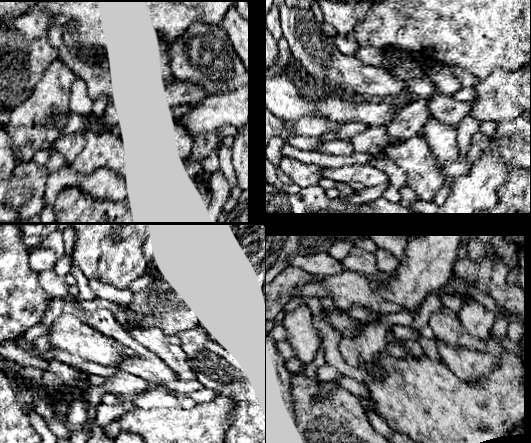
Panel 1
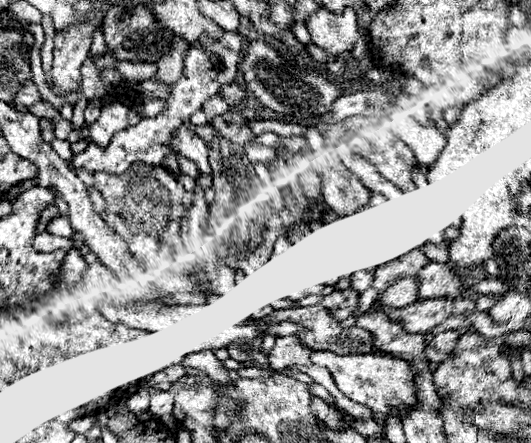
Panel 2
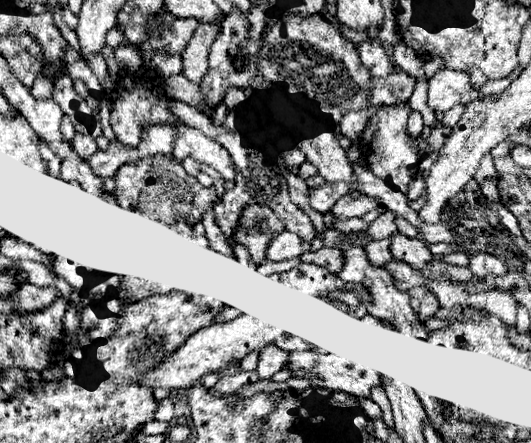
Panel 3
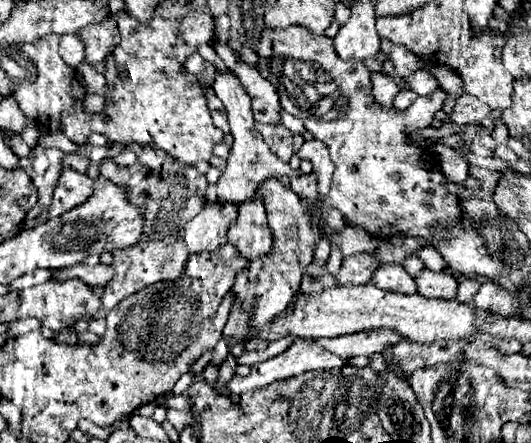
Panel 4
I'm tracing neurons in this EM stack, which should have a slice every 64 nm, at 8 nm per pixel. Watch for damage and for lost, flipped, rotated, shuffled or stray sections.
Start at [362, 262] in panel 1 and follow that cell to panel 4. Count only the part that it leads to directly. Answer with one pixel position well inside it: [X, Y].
[392, 278]

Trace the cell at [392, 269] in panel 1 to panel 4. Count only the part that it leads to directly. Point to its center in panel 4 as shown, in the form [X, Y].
[435, 284]

